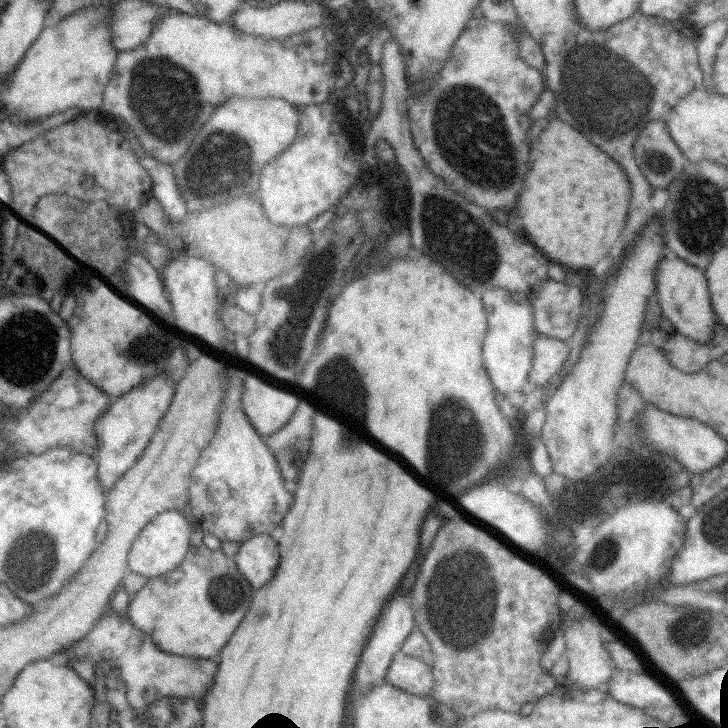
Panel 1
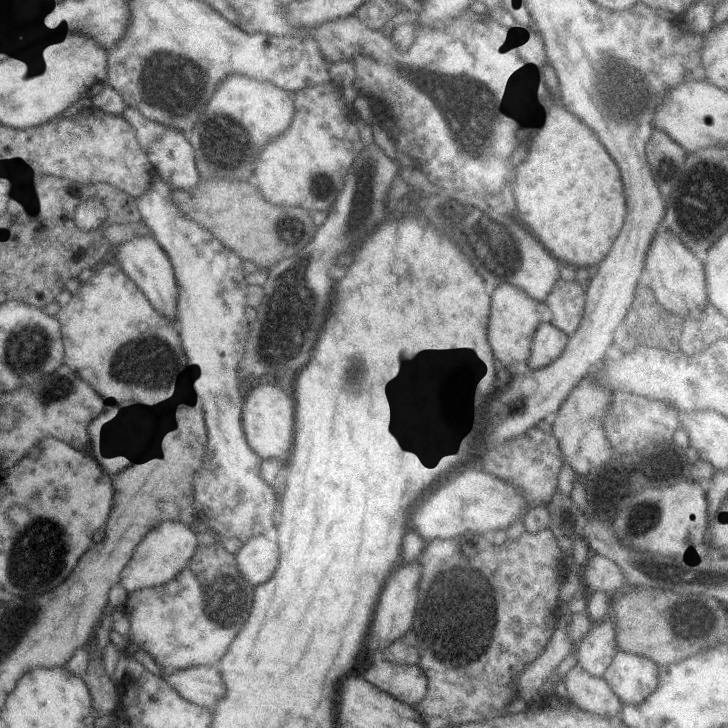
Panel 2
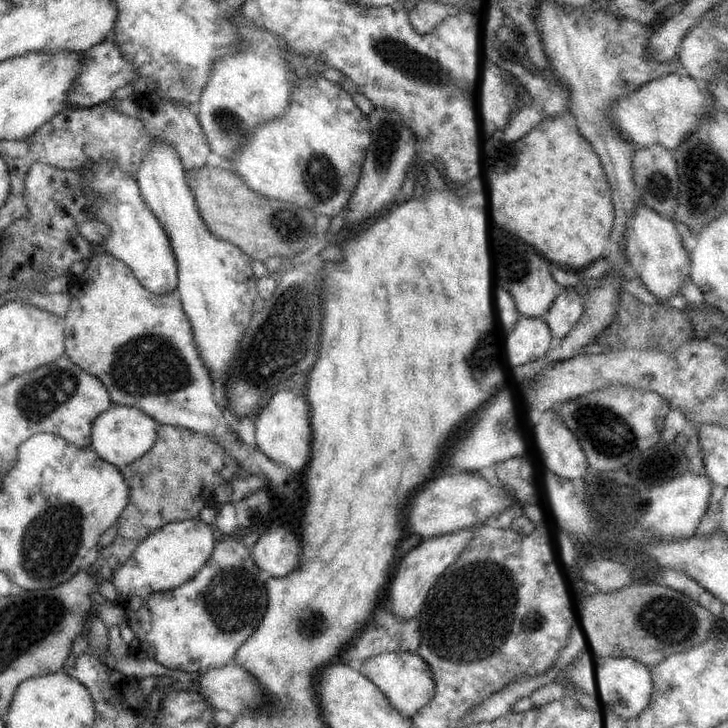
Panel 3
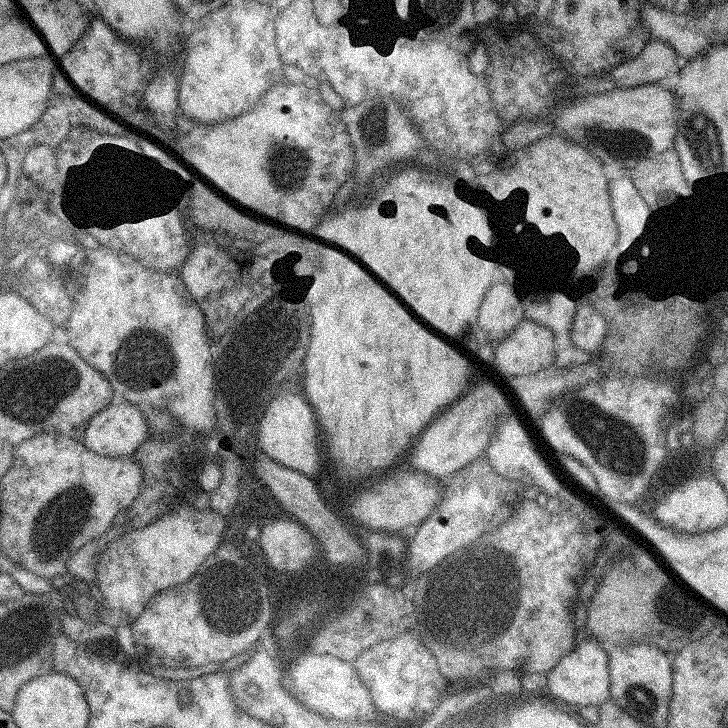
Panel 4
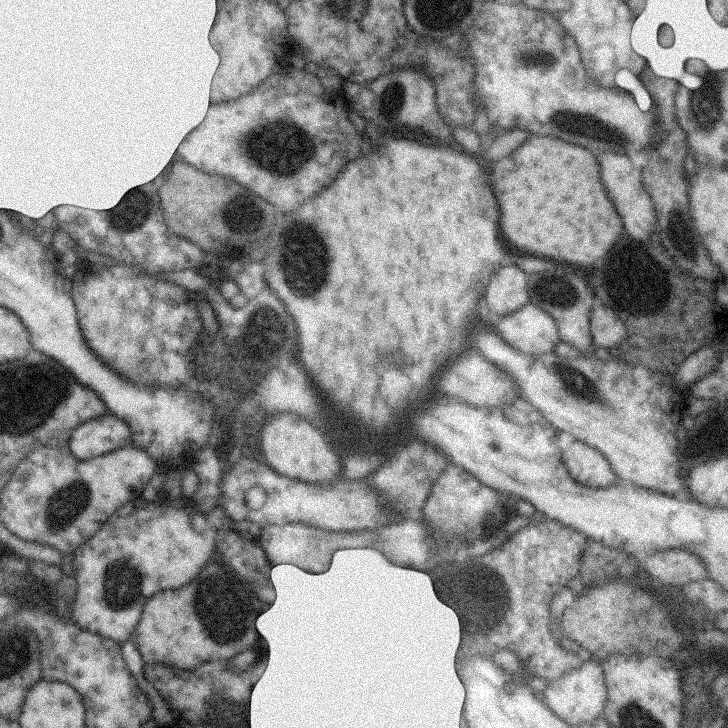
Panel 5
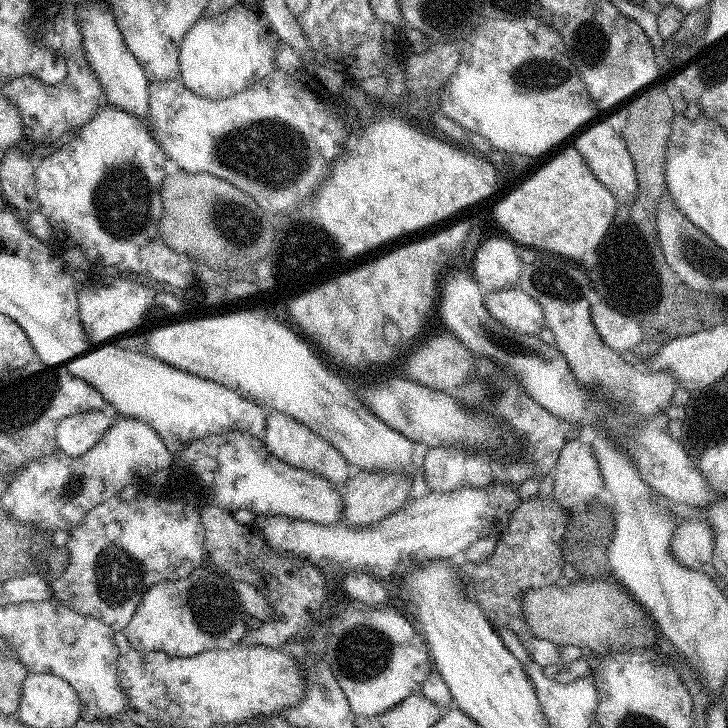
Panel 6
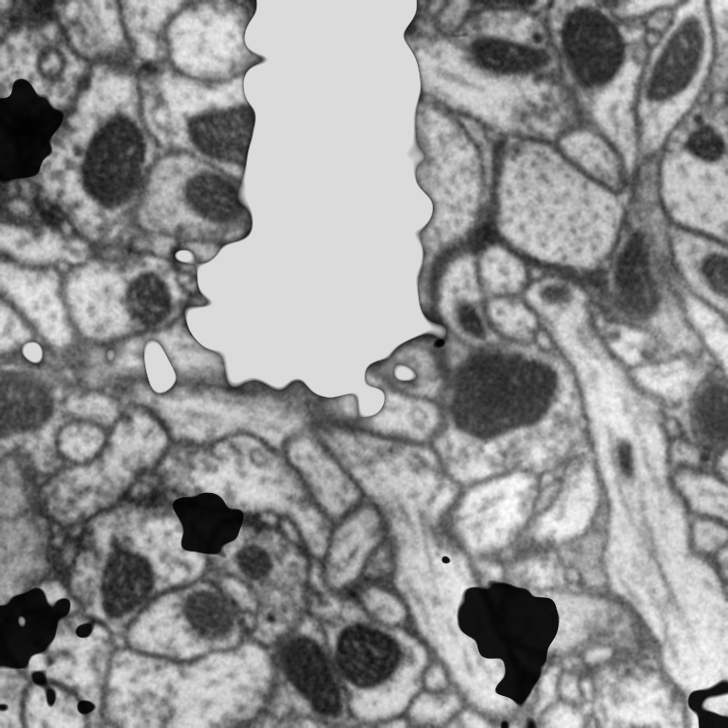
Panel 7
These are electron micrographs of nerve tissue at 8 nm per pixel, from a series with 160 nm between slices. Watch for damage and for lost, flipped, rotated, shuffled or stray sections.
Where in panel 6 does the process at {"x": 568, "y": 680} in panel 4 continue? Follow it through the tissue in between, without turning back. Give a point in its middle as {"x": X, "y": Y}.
{"x": 569, "y": 709}

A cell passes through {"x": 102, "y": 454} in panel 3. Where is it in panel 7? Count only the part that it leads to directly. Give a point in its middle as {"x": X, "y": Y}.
{"x": 79, "y": 442}

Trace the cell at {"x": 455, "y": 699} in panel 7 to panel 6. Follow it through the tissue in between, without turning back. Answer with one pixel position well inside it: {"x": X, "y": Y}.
{"x": 410, "y": 718}

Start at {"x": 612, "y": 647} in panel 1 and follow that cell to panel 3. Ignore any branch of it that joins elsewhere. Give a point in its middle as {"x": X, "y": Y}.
{"x": 624, "y": 686}

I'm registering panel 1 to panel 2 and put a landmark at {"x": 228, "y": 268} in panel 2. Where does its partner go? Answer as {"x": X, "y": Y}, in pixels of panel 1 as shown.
{"x": 216, "y": 284}

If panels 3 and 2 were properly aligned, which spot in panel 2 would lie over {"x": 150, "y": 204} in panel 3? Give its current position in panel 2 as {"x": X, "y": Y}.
{"x": 144, "y": 205}

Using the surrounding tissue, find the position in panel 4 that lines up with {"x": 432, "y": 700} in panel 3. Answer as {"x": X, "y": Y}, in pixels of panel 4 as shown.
{"x": 430, "y": 694}

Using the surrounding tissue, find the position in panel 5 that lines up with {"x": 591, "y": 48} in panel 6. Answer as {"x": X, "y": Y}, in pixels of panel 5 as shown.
{"x": 584, "y": 35}

